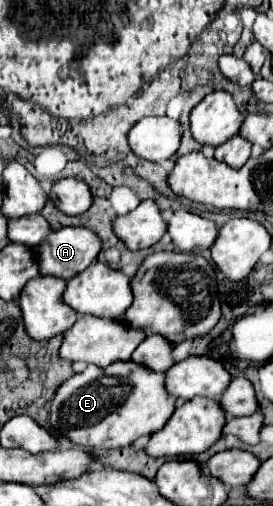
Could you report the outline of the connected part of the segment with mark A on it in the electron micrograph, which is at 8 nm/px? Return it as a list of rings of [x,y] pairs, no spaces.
[[[63,227],[59,231],[51,231],[45,243],[35,249],[41,273],[51,273],[65,281],[85,271],[99,251],[101,239],[87,227]]]

